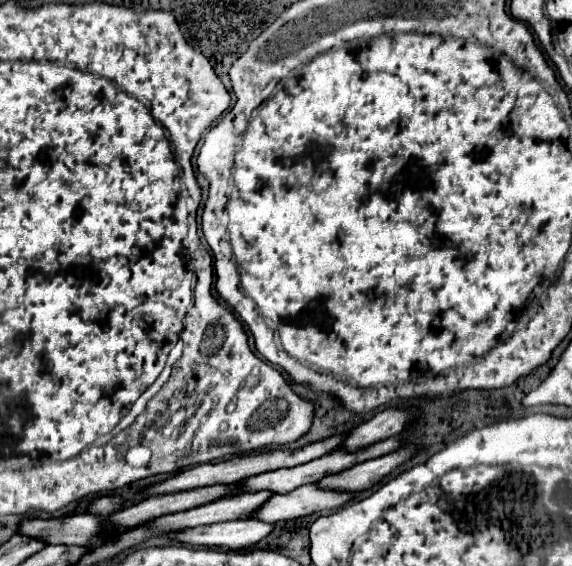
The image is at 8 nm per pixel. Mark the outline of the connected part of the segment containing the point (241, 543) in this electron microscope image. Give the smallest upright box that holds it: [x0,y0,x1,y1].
[168,518,274,550]

